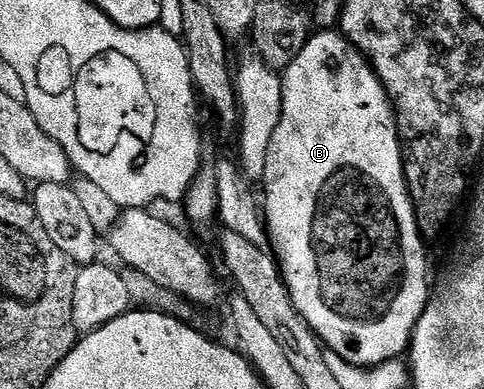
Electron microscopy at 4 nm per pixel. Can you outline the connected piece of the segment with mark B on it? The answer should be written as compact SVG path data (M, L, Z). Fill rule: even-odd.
M334 29L312 33L305 48L301 48L301 56L297 56L297 60L293 60L293 64L282 71L281 77L281 120L273 132L273 140L269 140L269 152L265 156L265 176L261 183L261 209L267 224L269 246L279 264L279 273L283 276L283 283L287 286L297 312L330 353L341 356L341 360L354 366L380 366L383 362L394 362L402 355L399 354L402 350L404 353L410 347L415 325L422 316L423 309L427 307L429 297L427 250L423 247L425 239L419 232L415 205L411 203L407 177L403 174L403 147L399 144L399 129L395 126L395 108L366 58L342 33Z

